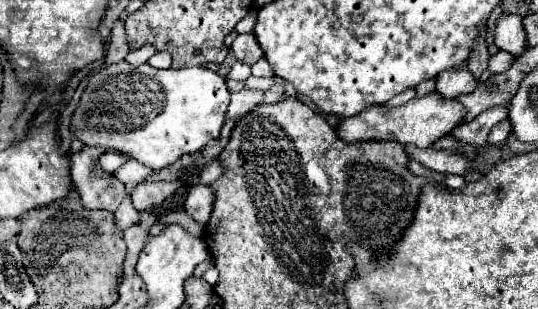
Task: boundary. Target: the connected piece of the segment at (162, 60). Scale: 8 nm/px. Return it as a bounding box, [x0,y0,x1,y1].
[148,52,172,68]

